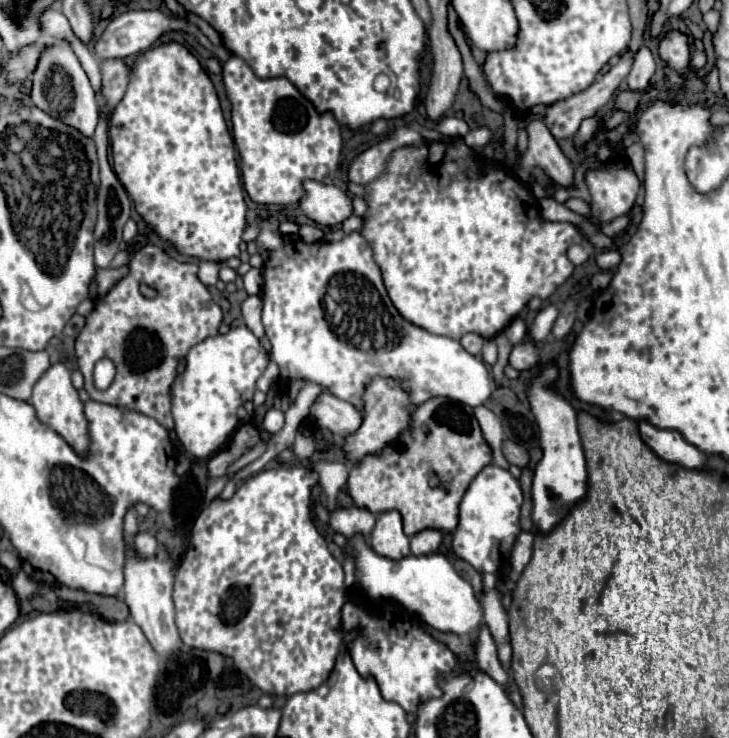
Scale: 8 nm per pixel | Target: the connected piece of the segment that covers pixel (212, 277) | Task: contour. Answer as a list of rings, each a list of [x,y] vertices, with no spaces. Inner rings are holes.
[[[200,262],[200,272],[198,278],[206,284],[206,286],[214,286],[218,282],[218,270],[220,270],[220,262]]]

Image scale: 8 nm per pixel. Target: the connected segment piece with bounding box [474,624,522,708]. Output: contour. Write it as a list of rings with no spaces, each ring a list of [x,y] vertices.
[[[486,624],[480,626],[478,638],[474,642],[474,654],[476,654],[476,666],[480,670],[484,670],[486,674],[490,674],[498,684],[502,684],[510,696],[510,700],[514,702],[516,708],[522,708],[522,696],[518,694],[518,690],[514,688],[512,678],[508,676],[508,672],[502,668],[500,660],[498,660],[498,652],[496,652],[496,644],[492,640],[492,634],[488,632]]]

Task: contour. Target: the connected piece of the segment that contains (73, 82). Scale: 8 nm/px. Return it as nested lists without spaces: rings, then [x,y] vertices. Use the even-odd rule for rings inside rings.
[[[58,42],[50,48],[42,50],[42,58],[38,62],[36,72],[32,74],[32,102],[50,114],[56,120],[62,120],[64,124],[76,128],[84,136],[92,138],[96,124],[98,124],[98,104],[94,98],[94,90],[90,86],[90,80],[86,72],[82,70],[78,58],[74,56],[68,42]]]

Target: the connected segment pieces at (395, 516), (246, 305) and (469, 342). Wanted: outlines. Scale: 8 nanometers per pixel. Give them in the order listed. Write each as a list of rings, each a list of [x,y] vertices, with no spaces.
[[[398,510],[378,514],[376,526],[370,534],[370,546],[392,560],[410,556],[410,538],[402,530],[402,516]]]
[[[248,296],[248,298],[242,302],[242,318],[244,318],[246,328],[248,328],[256,338],[262,338],[262,336],[264,336],[264,326],[262,326],[260,314],[262,314],[262,300],[260,300],[260,296]]]
[[[466,334],[462,340],[462,346],[470,352],[470,354],[474,354],[474,356],[480,356],[480,350],[482,350],[482,342],[484,342],[484,338],[482,336],[478,336],[478,334]]]

